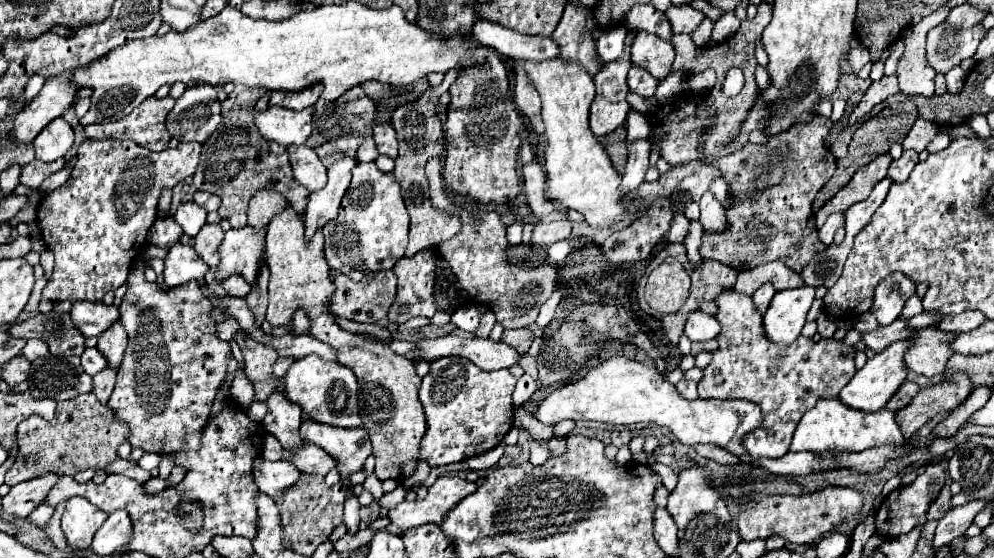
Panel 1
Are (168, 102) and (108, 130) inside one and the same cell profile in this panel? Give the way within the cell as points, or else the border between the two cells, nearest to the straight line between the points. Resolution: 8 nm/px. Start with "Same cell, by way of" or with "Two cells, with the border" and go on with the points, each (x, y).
Same cell, by way of (160, 105), (143, 120), (129, 122)

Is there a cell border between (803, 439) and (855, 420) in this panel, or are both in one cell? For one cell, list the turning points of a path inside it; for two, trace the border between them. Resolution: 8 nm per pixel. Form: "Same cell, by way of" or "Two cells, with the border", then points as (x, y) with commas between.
Same cell, by way of (806, 429), (845, 428)

